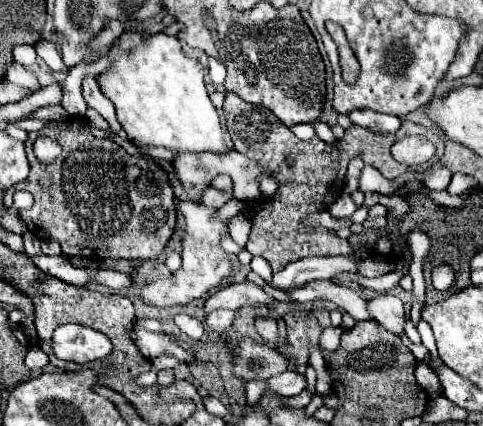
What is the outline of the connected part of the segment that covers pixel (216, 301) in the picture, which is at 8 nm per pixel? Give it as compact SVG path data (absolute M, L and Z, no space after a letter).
M242 281L214 293L206 301L206 311L210 313L216 309L240 309L240 307L262 307L262 305L270 307L272 303L276 303L276 299L268 295L264 289L260 289L250 281Z

